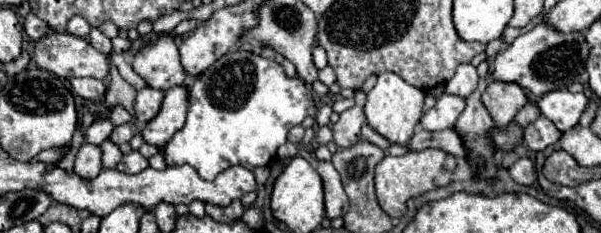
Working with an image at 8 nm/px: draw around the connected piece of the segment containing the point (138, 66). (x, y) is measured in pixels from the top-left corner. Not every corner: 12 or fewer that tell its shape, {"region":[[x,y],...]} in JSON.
{"region":[[156,34],[134,54],[132,68],[162,92],[186,78],[178,44]]}

